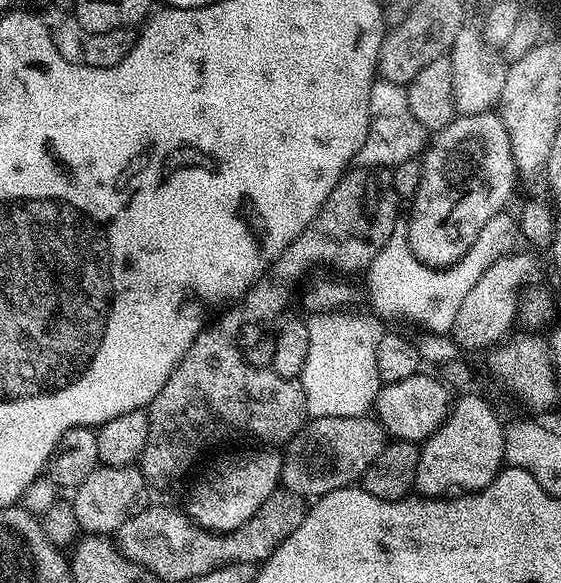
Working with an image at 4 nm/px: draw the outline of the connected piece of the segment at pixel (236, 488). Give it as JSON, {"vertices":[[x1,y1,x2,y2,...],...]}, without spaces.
{"vertices":[[272,449,261,451,264,451,261,455,252,455,241,463,232,463,225,471,202,480,188,499,188,507,186,506,188,518,208,531,233,531,246,525,246,521,250,521,250,517,254,517,254,513,262,509,266,497,270,497,281,486,283,469,281,456,277,453,275,455,272,452,275,450]]}

